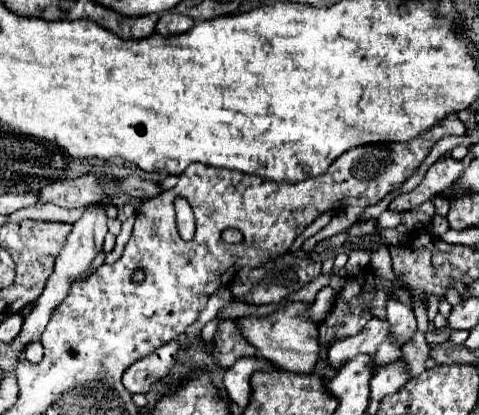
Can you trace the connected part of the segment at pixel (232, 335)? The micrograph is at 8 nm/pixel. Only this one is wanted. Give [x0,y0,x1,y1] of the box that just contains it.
[213,319,257,369]

